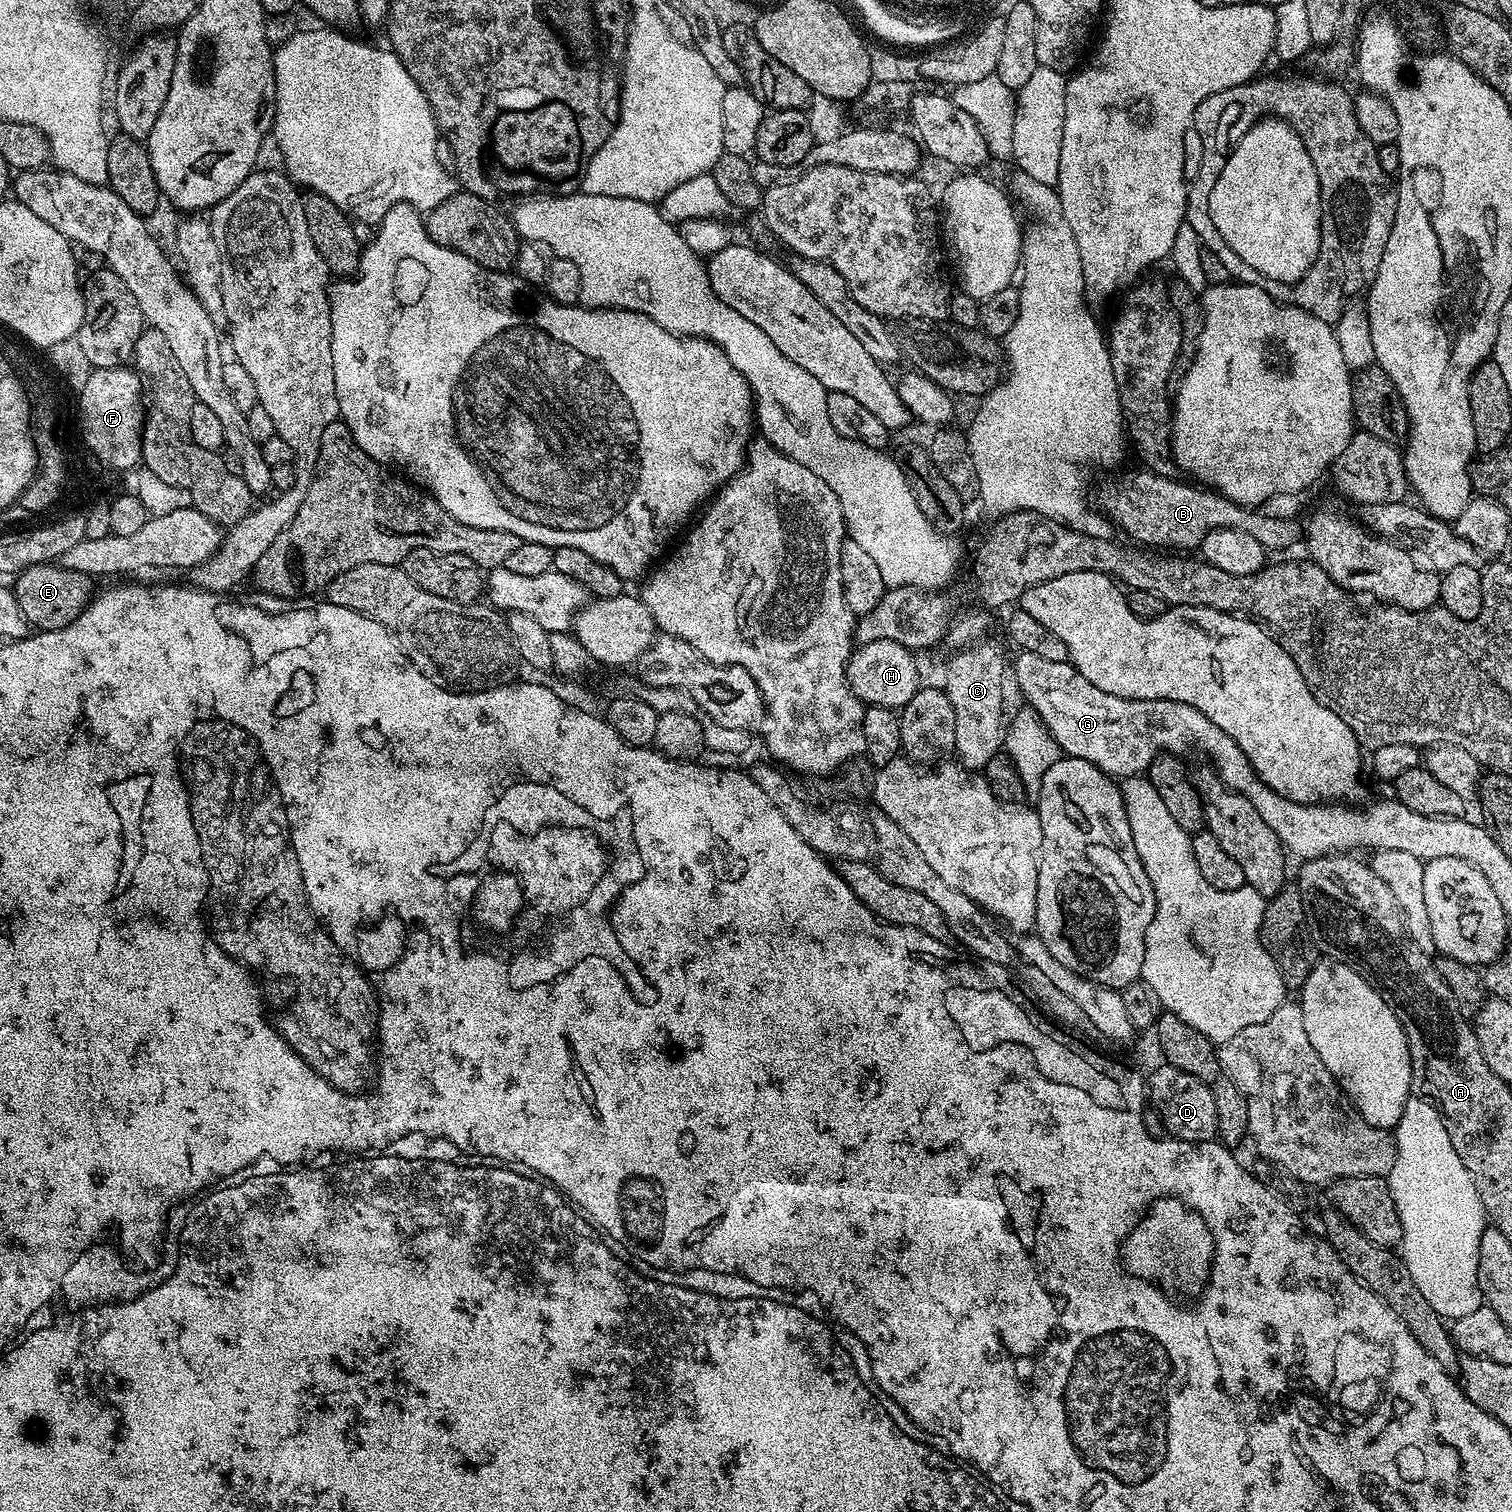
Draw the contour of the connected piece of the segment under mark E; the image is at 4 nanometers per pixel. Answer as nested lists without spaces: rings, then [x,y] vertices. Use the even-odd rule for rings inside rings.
[[[56,562],[35,564],[14,580],[14,591],[22,614],[29,625],[46,632],[57,632],[76,623],[94,599],[93,577],[82,574],[73,568],[65,568]],[[16,583],[16,584],[15,584]],[[37,624],[37,625],[36,625]]]

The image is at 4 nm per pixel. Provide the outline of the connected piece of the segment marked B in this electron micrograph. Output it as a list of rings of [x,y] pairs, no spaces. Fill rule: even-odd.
[[[1132,472],[1129,476],[1124,476],[1120,480],[1120,485],[1112,492],[1112,516],[1116,519],[1116,524],[1124,532],[1129,532],[1133,536],[1133,541],[1139,542],[1144,546],[1152,546],[1148,544],[1161,544],[1161,549],[1164,550],[1188,550],[1184,548],[1192,548],[1192,550],[1199,549],[1201,542],[1204,540],[1204,535],[1208,532],[1213,532],[1216,528],[1237,528],[1242,530],[1246,534],[1250,534],[1250,538],[1258,538],[1258,542],[1266,550],[1272,550],[1272,548],[1288,548],[1296,539],[1301,539],[1302,536],[1302,520],[1300,524],[1300,499],[1299,495],[1293,494],[1290,496],[1275,496],[1270,498],[1266,502],[1262,502],[1259,506],[1241,506],[1236,504],[1232,500],[1228,500],[1224,496],[1220,495],[1219,492],[1215,490],[1209,490],[1204,486],[1197,486],[1195,483],[1192,484],[1183,484],[1180,480],[1171,480],[1168,476],[1155,476],[1152,472]]]

